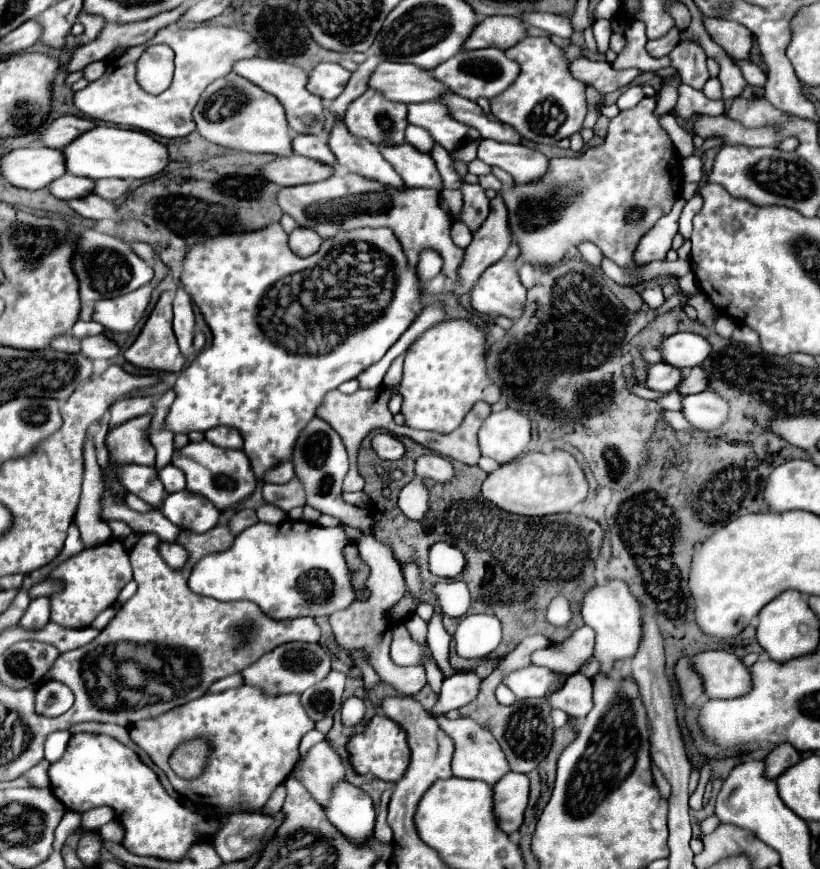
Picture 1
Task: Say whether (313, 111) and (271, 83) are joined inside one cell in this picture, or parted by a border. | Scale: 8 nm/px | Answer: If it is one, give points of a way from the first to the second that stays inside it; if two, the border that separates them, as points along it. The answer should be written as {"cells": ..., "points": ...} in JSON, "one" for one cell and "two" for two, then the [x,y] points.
{"cells":"one","points":[[292,105]]}

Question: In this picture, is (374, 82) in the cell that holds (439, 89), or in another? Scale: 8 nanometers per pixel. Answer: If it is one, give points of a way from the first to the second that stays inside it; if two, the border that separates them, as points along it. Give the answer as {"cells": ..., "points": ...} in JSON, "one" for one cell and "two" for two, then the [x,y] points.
{"cells":"one","points":[[407,88]]}

